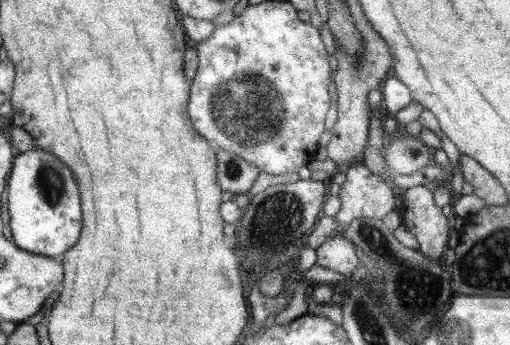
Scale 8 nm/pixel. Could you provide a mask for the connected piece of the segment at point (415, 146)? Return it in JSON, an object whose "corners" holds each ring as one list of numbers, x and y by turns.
{"corners":[[402,132,397,133,397,139,392,141,387,148,386,164,390,174,409,175,431,164,432,149,410,135,405,135]]}

